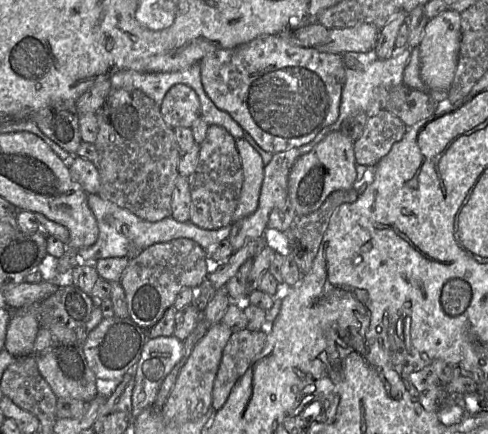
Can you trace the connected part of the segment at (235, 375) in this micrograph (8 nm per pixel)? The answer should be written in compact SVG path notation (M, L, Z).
M246 328L231 334L223 349L213 385L211 407L214 411L225 404L234 385L265 347L267 336L266 329L250 331Z

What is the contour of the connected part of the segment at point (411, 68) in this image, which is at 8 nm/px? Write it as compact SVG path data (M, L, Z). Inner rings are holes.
M419 46L412 49L400 49L389 59L379 59L372 51L367 53L349 52L343 54L342 57L346 81L342 91L339 117L333 124L323 128L312 141L300 146L298 149L301 155L312 150L331 132L339 131L341 124L347 117L361 112L371 114L384 109L384 104L390 89L401 83L413 89L428 93L440 107L446 103L448 92L431 90L421 80Z

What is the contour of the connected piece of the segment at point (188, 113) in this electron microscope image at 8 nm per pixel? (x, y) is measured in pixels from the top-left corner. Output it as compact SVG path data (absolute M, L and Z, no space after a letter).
M185 84L172 86L164 96L160 112L171 128L191 128L201 115L201 105L196 92Z

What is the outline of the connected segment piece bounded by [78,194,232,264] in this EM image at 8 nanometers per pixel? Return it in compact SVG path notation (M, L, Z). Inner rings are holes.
M87 194L87 200L97 221L99 236L92 246L78 251L79 260L84 263L95 264L95 262L103 258L127 257L129 244L144 250L153 244L169 242L178 238L191 239L206 251L211 251L212 248L218 245L222 240L229 238L231 232L232 224L215 230L207 230L196 226L190 221L178 222L172 216L166 217L160 221L149 222L111 201L102 199L97 194ZM108 214L113 215L115 218L112 224L107 223L105 220L105 216Z

